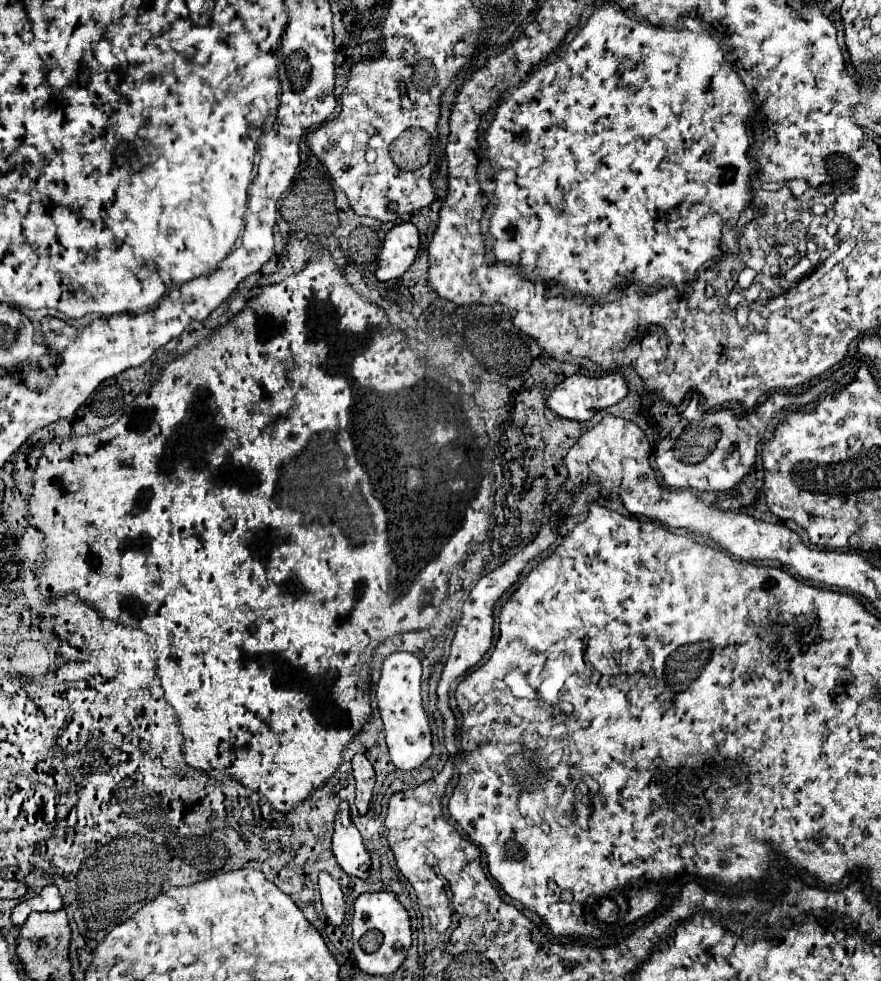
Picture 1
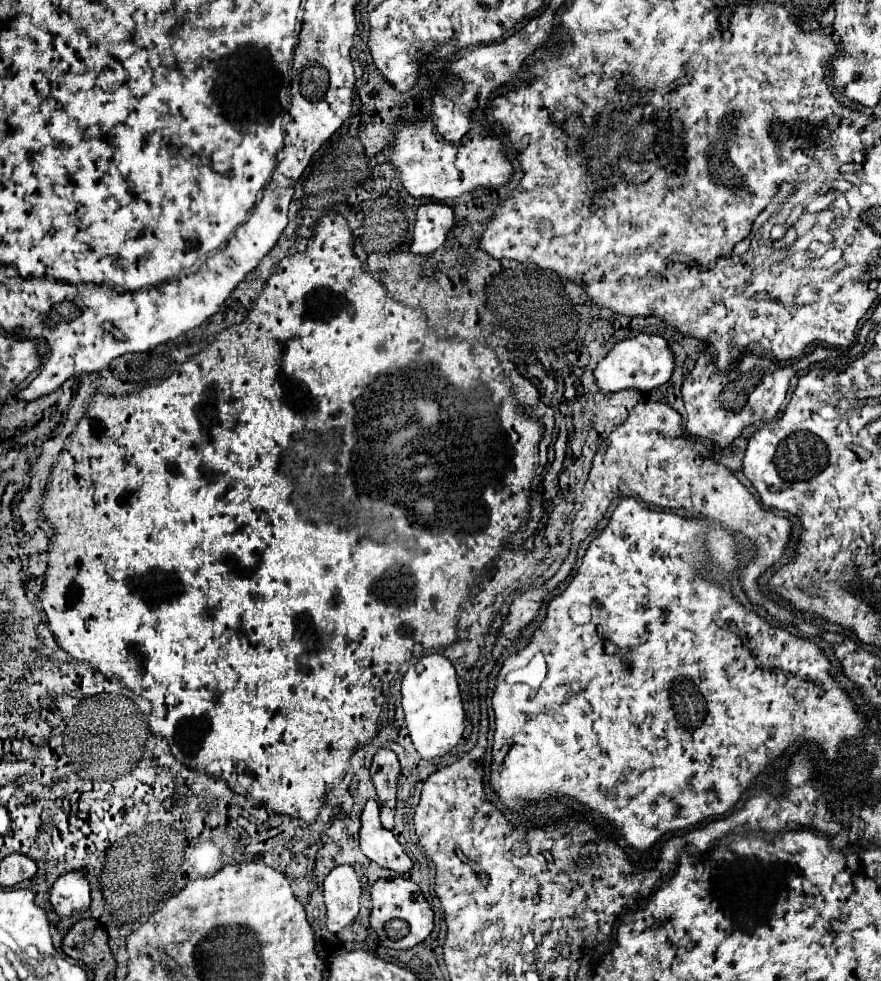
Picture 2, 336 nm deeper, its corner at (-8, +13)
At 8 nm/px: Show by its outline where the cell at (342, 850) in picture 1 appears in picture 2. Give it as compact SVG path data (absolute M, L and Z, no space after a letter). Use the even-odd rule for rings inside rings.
M369 799L361 813L359 847L367 859L395 873L405 873L413 867L413 861L407 857L403 847L397 843L395 835L381 825L379 805L375 799Z

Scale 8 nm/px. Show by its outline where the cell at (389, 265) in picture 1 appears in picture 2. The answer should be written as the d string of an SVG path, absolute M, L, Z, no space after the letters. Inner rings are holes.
M423 203L417 209L411 253L431 255L453 227L453 209L445 203Z

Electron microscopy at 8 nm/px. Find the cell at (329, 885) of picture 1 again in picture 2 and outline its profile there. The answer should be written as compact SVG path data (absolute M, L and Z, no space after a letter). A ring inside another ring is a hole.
M349 865L335 867L325 877L325 905L327 905L327 929L339 933L343 927L353 923L359 913L361 885Z

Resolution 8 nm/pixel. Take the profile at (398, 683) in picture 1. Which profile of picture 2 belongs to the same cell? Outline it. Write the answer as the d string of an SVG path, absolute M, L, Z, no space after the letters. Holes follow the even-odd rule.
M431 653L419 659L403 677L401 687L405 725L409 729L409 737L423 759L433 759L449 753L463 735L463 703L455 677L455 667L443 655Z

